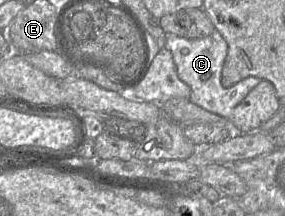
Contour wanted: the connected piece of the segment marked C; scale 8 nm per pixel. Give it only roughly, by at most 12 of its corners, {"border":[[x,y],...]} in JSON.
{"border":[[216,29],[167,34],[189,100],[223,118],[261,81],[222,85],[228,45]]}

